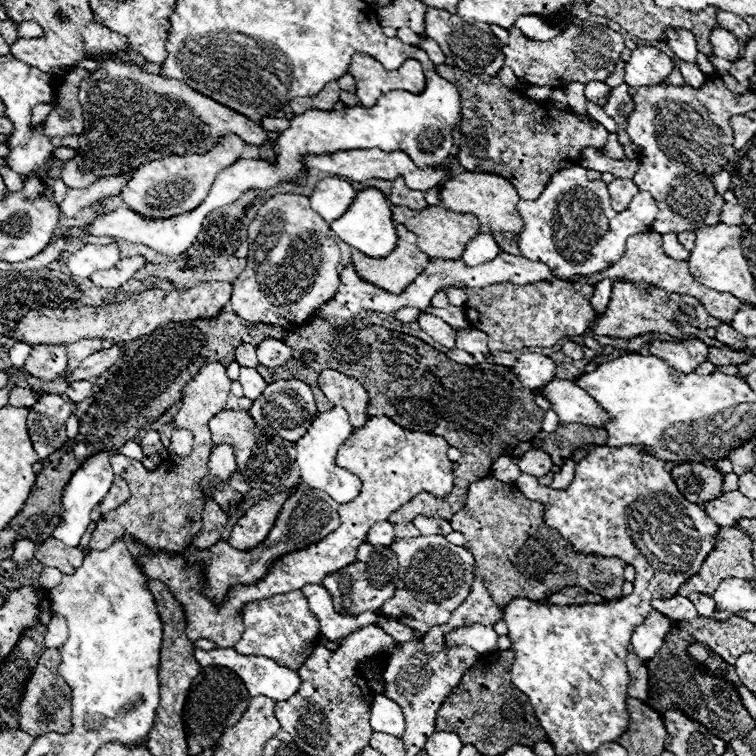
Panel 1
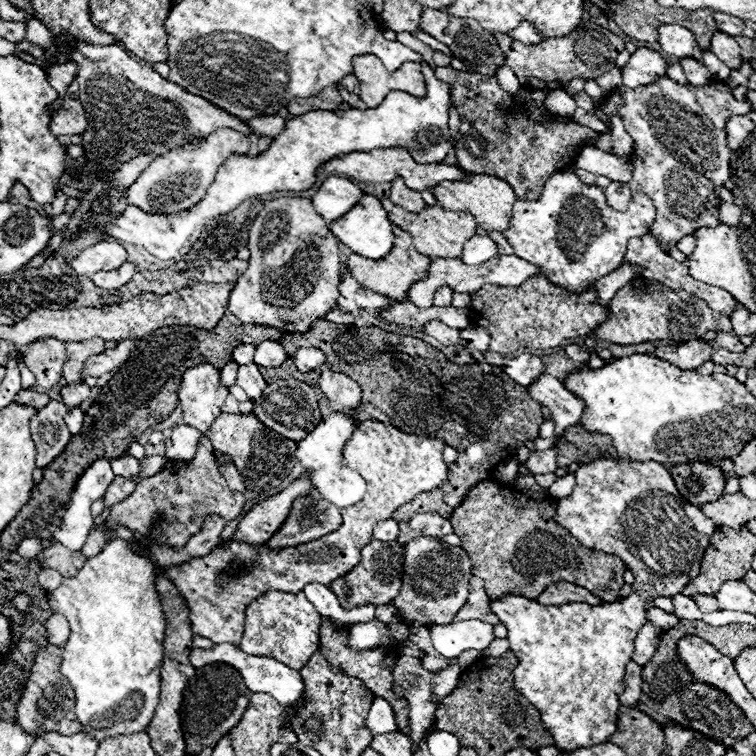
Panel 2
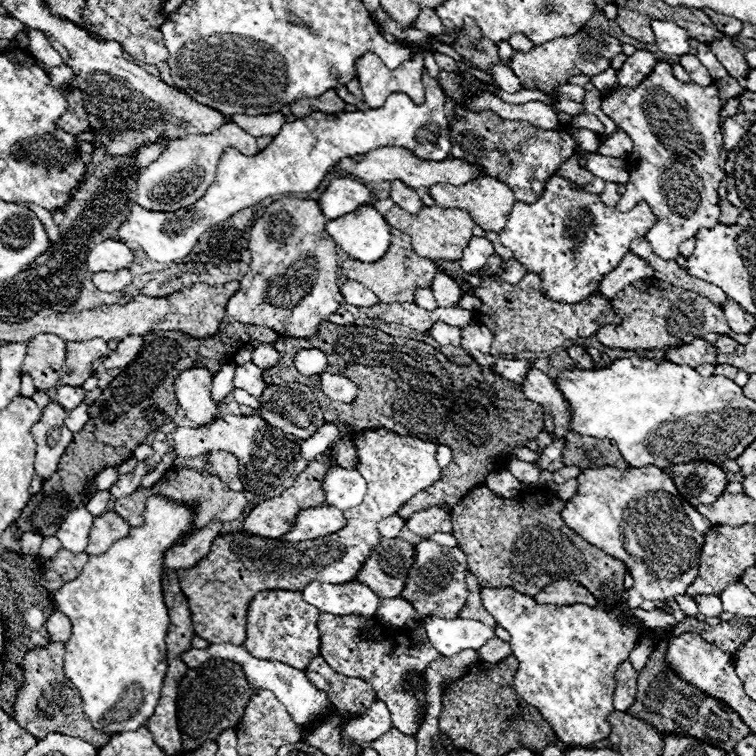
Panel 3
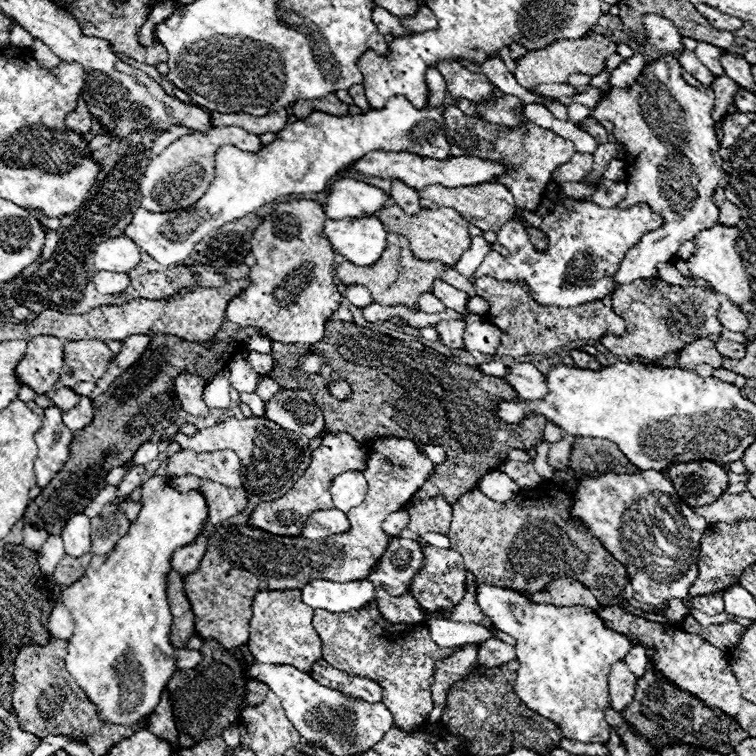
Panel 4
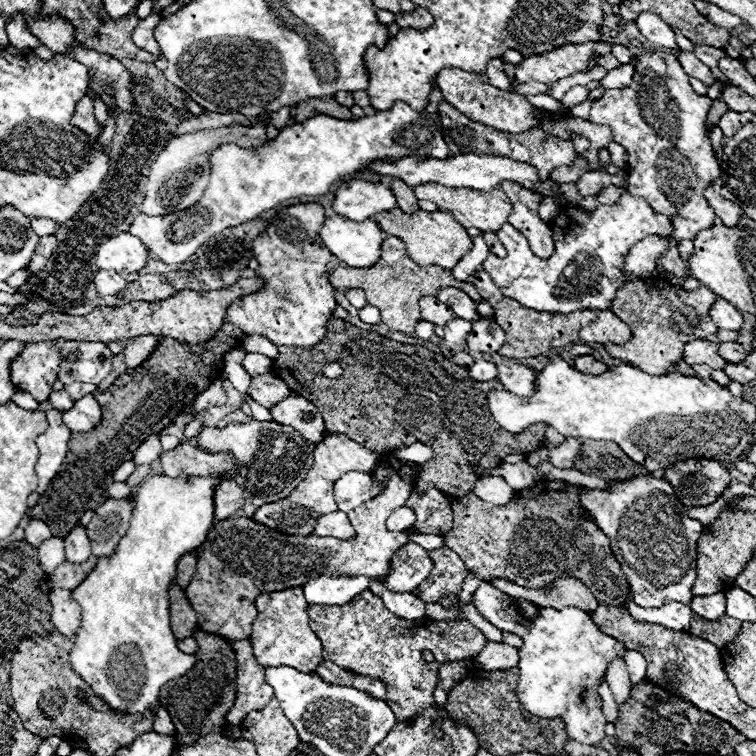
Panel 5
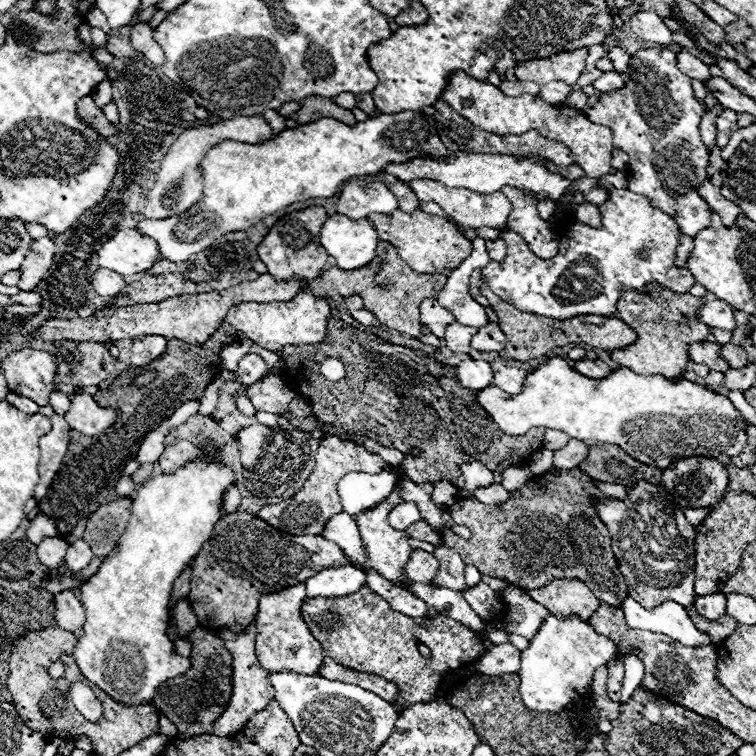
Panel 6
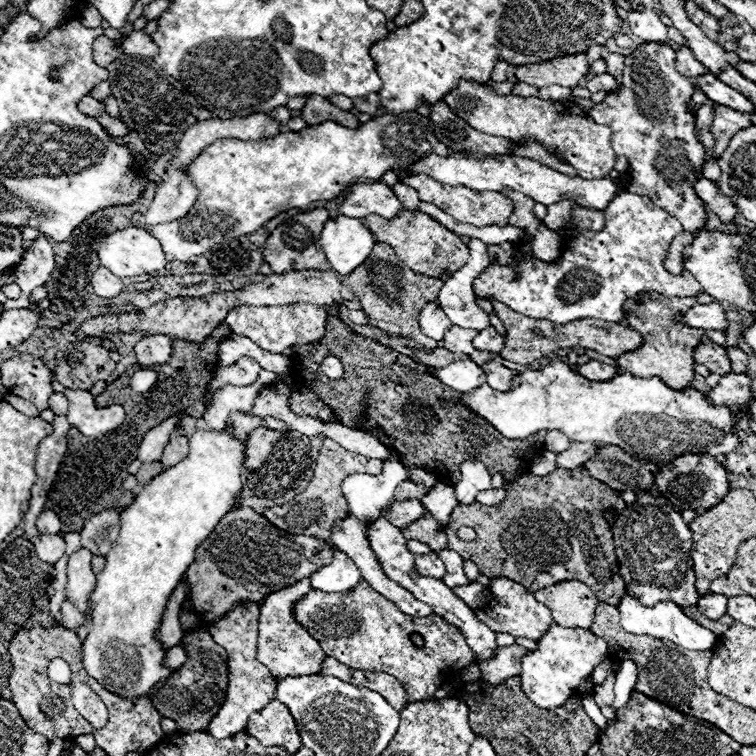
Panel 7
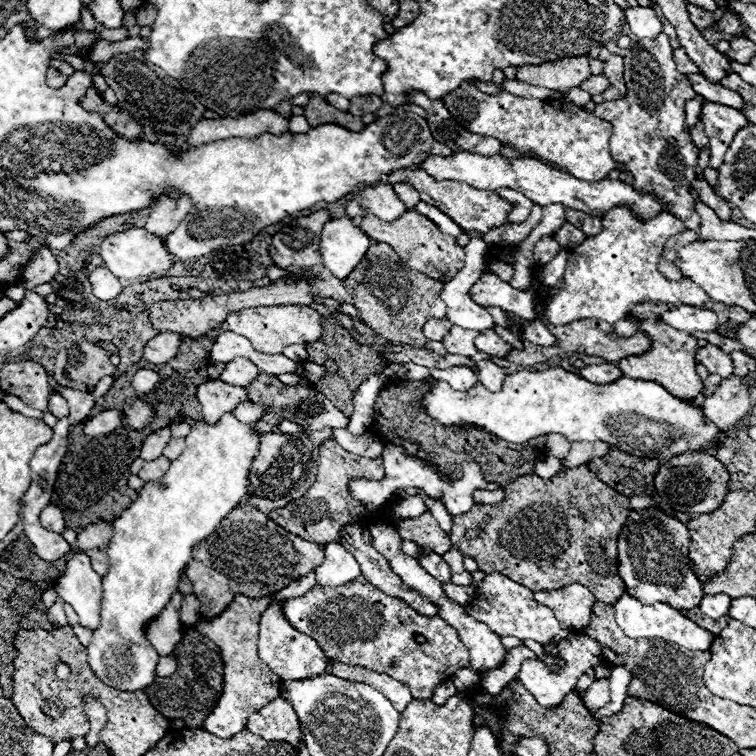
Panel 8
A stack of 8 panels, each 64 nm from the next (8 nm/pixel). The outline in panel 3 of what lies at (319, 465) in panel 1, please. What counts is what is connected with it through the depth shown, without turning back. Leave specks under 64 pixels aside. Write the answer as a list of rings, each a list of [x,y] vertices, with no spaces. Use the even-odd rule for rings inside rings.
[[[324,424],[322,428],[318,428],[314,432],[314,436],[310,436],[308,440],[302,442],[300,446],[300,454],[306,458],[306,460],[314,460],[316,456],[320,456],[322,452],[326,452],[330,448],[330,444],[342,436],[342,434],[350,434],[350,430],[346,428],[338,428],[336,424]],[[334,468],[324,480],[324,492],[330,506],[348,510],[358,506],[366,496],[366,480],[358,470]]]

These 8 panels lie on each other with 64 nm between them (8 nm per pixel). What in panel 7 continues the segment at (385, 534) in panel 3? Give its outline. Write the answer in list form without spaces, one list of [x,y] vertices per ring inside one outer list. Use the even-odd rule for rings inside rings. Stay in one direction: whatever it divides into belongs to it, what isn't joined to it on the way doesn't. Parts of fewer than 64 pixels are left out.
[[[402,500],[402,502],[394,502],[388,510],[386,510],[386,518],[396,526],[402,528],[414,520],[418,520],[420,516],[424,516],[426,510],[422,506],[420,500]]]

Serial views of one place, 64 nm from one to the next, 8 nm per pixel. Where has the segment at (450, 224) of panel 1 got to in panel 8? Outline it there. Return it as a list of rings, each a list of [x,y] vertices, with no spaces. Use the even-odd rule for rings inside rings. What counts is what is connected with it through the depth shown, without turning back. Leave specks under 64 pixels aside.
[[[410,210],[404,216],[400,216],[394,222],[382,222],[376,216],[366,216],[360,222],[360,228],[364,234],[368,234],[374,242],[384,242],[396,250],[396,254],[410,262],[410,268],[436,278],[440,282],[448,282],[456,272],[464,266],[464,248],[456,244],[456,240],[448,234],[442,234],[434,222],[430,222],[426,216]]]

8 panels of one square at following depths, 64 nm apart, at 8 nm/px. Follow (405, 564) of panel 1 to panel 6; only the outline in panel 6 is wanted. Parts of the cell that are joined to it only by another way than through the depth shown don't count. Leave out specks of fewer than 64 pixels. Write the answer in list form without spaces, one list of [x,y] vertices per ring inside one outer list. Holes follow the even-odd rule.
[[[446,546],[436,548],[432,554],[440,562],[440,570],[438,570],[436,578],[432,580],[432,584],[452,588],[452,590],[464,590],[466,580],[464,580],[464,562],[462,562],[460,554]]]

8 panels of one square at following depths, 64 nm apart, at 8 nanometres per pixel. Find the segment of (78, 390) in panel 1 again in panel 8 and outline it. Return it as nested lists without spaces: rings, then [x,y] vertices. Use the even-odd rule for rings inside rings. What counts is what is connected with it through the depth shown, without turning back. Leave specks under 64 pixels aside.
[[[52,394],[52,396],[50,396],[48,410],[50,410],[58,420],[60,420],[60,418],[66,418],[66,416],[68,416],[68,402],[66,402],[60,394]]]

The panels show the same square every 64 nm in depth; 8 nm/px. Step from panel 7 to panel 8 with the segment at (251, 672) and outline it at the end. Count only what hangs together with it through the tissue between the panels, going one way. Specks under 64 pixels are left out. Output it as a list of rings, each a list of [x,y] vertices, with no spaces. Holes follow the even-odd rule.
[[[236,594],[232,604],[212,620],[200,620],[196,630],[208,636],[218,648],[220,656],[224,656],[224,692],[220,696],[220,704],[206,716],[204,730],[216,734],[218,738],[230,738],[236,732],[246,728],[248,716],[270,704],[280,696],[282,680],[258,658],[258,624],[262,612],[272,604],[272,596],[250,598],[244,594]]]

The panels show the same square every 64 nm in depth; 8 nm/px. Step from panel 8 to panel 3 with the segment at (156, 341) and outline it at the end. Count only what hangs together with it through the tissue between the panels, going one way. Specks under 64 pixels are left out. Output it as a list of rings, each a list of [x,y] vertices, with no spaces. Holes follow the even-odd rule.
[[[128,336],[128,338],[120,340],[118,342],[118,348],[106,360],[102,360],[102,362],[96,360],[94,362],[96,374],[100,374],[100,372],[104,372],[108,368],[120,368],[120,370],[126,368],[138,356],[142,344],[144,344],[144,338],[142,336]]]

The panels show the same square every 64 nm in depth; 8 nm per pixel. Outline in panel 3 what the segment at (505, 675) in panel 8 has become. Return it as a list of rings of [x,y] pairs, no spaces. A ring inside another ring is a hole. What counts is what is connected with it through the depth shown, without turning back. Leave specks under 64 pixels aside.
[[[496,636],[492,640],[488,640],[488,644],[484,644],[484,648],[478,650],[478,658],[484,660],[484,662],[492,662],[492,664],[508,658],[510,654],[512,654],[510,644],[500,640],[500,638],[496,638]]]

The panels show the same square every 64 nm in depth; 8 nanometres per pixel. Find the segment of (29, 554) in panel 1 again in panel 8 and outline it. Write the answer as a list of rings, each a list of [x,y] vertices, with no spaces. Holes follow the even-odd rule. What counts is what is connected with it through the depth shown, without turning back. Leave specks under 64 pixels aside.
[[[48,504],[42,514],[40,514],[40,524],[52,532],[58,532],[62,534],[64,530],[64,516],[62,516],[62,510],[56,508],[56,504]]]

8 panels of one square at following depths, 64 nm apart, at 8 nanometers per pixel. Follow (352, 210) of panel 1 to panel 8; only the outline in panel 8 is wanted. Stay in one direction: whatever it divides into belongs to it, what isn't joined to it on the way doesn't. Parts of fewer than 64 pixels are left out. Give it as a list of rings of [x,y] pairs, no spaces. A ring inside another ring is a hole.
[[[338,218],[324,224],[318,252],[330,274],[344,280],[366,256],[368,248],[370,238],[350,218]]]

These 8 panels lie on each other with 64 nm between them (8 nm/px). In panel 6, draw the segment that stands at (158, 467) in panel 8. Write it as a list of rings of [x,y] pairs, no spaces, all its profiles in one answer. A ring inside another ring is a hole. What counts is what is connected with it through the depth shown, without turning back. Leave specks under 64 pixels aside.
[[[142,464],[142,466],[132,474],[132,480],[134,480],[138,486],[142,486],[142,484],[152,476],[152,470],[154,470],[152,464]]]

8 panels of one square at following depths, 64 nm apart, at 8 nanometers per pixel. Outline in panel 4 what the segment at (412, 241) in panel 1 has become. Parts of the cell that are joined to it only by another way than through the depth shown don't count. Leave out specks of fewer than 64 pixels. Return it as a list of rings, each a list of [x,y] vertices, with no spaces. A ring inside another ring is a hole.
[[[388,234],[388,244],[384,248],[384,256],[364,268],[364,266],[354,266],[350,262],[342,262],[338,268],[336,268],[336,278],[350,286],[350,284],[360,284],[360,286],[366,286],[370,290],[370,296],[376,304],[380,306],[396,306],[396,304],[402,304],[402,306],[408,306],[412,310],[418,310],[418,296],[424,294],[424,292],[432,292],[434,288],[434,280],[444,280],[448,282],[450,286],[466,292],[470,298],[476,296],[476,290],[474,290],[474,284],[468,282],[464,276],[460,276],[454,268],[450,266],[444,266],[442,262],[422,262],[422,260],[416,260],[410,252],[410,246],[408,246],[408,240],[400,234]]]

